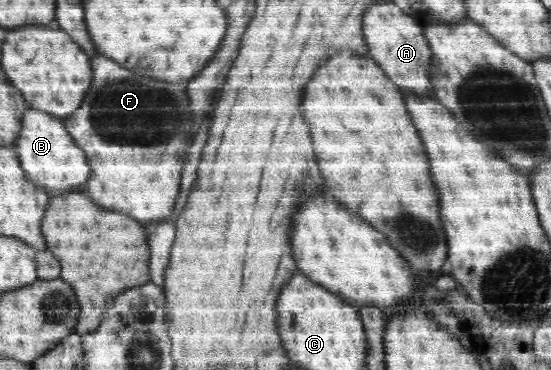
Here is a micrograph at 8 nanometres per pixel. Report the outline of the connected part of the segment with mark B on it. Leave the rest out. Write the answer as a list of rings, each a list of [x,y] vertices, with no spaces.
[[[27,109],[23,113],[20,137],[16,141],[16,153],[19,155],[20,168],[26,172],[28,181],[42,185],[42,189],[50,193],[51,197],[83,191],[84,183],[92,172],[84,149],[68,134],[63,120],[44,111]]]

